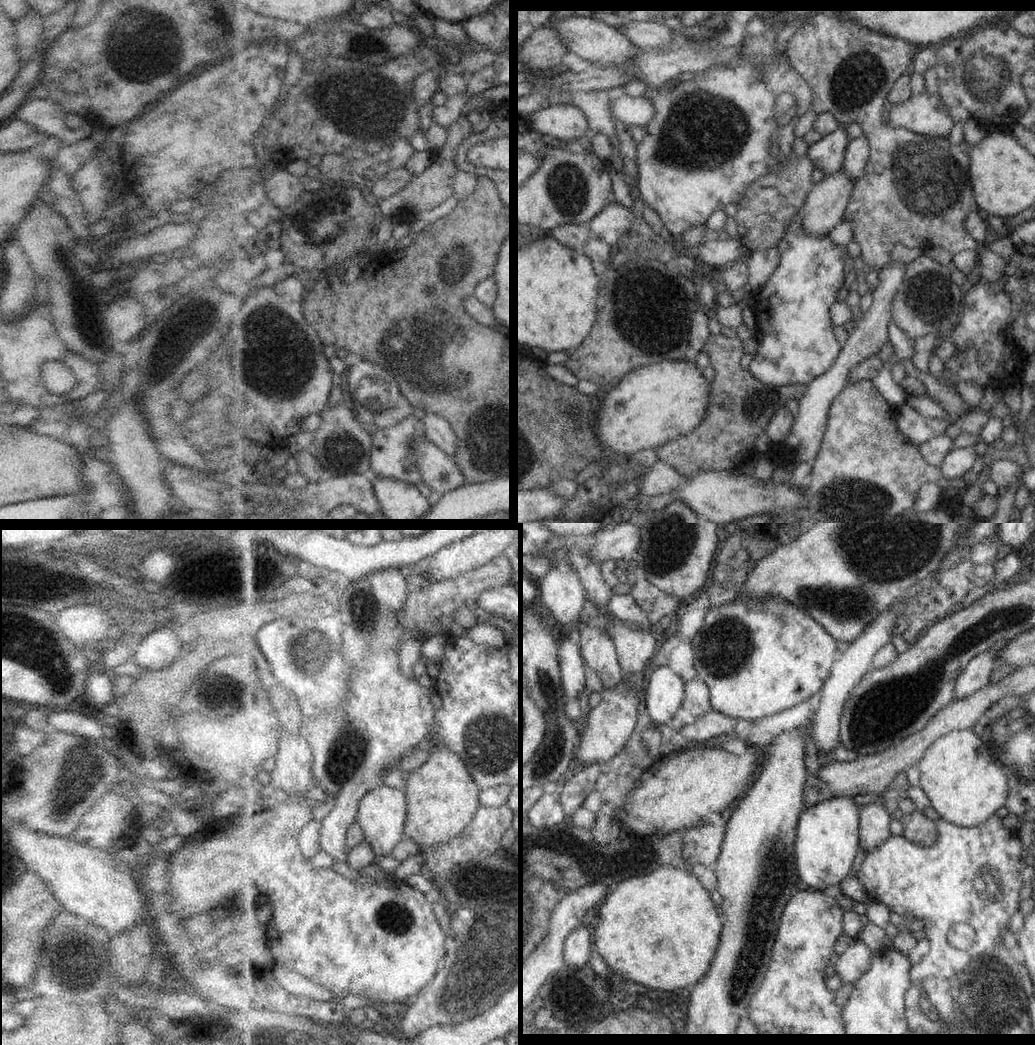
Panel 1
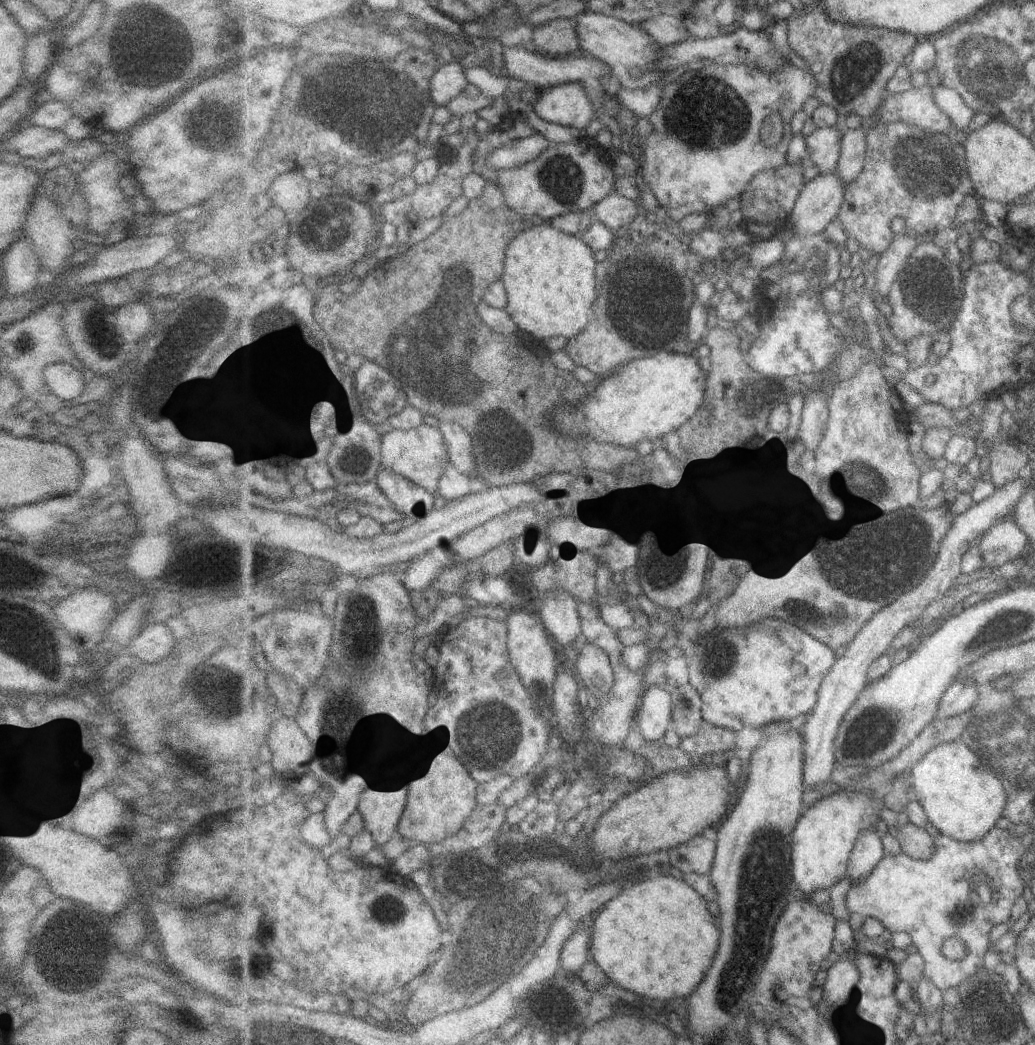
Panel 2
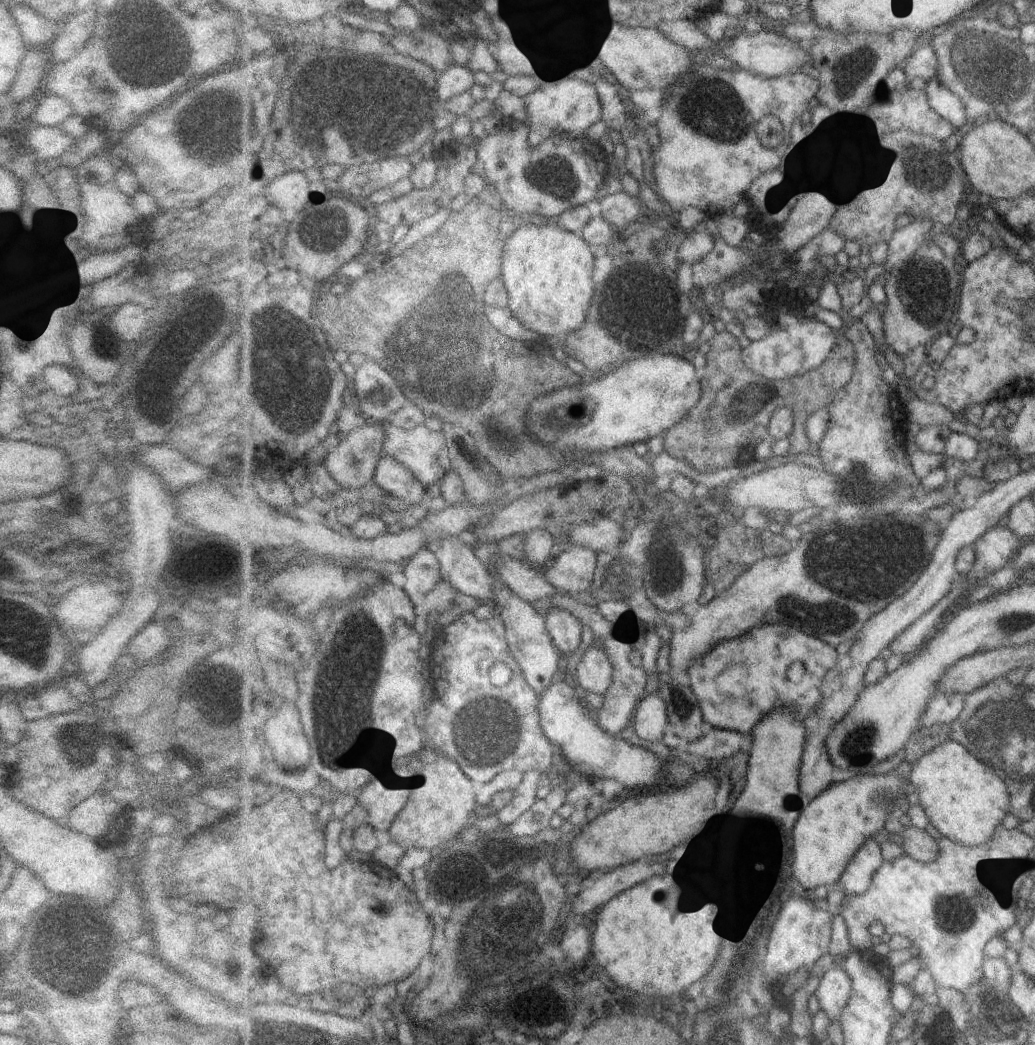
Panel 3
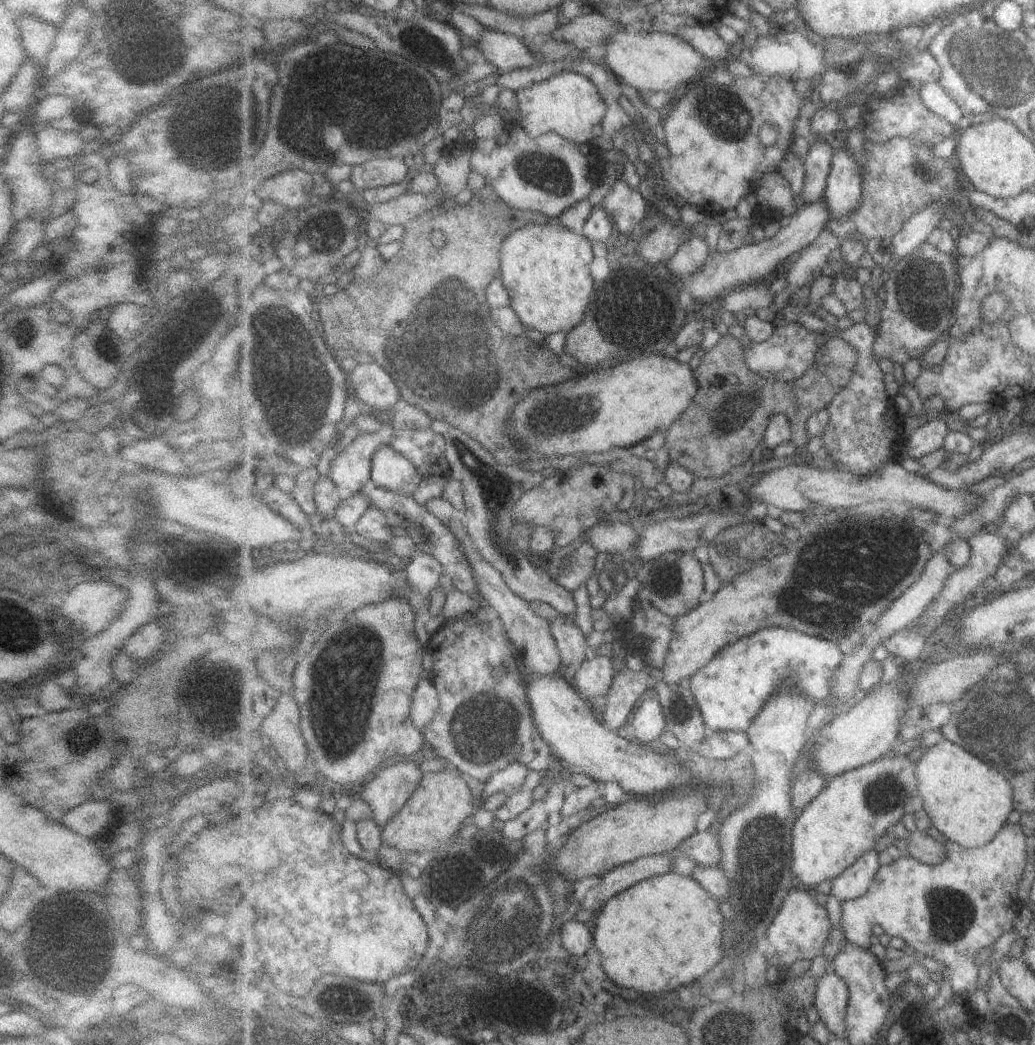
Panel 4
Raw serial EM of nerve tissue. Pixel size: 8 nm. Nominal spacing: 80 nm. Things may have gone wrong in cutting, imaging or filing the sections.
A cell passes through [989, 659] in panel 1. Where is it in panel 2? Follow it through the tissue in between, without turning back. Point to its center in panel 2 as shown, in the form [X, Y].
[961, 697]

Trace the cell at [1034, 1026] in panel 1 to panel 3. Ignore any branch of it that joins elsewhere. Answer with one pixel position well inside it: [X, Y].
[1034, 1006]

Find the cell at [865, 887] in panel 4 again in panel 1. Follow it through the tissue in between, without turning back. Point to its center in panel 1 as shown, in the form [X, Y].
[875, 830]

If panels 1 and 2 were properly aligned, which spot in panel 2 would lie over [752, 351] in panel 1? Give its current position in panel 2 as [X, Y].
[752, 341]

